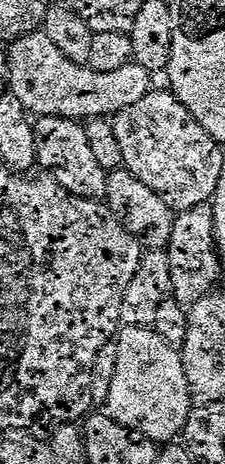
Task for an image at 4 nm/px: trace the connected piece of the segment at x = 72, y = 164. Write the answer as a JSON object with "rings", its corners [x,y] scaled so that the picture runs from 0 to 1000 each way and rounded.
{"rings":[[[178,250],[156,261],[151,300],[164,319],[164,351],[213,362],[209,366],[253,392],[360,427],[449,433],[476,418],[476,369],[431,351],[396,315],[378,274],[324,254]]]}

